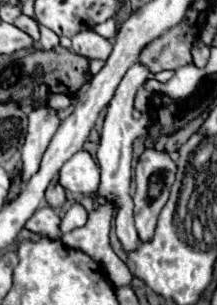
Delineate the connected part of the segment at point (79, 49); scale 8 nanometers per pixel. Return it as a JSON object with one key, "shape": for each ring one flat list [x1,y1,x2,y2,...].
{"shape":[[84,29,72,37,72,51,86,57,86,59,106,61,106,57,110,55,110,49,112,49,110,41,100,37,92,29]]}

